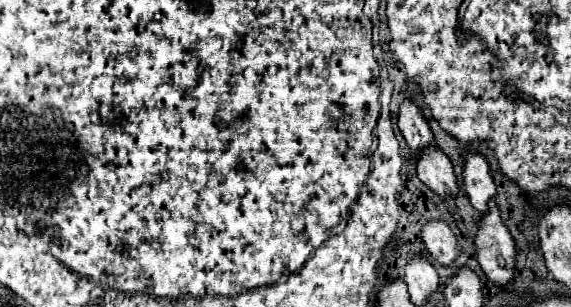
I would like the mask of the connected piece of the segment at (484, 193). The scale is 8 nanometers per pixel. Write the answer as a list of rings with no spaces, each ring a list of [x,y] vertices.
[[[468,154],[466,164],[464,164],[464,188],[470,198],[470,204],[480,212],[488,212],[488,200],[496,196],[494,180],[490,176],[488,162],[480,154]]]

